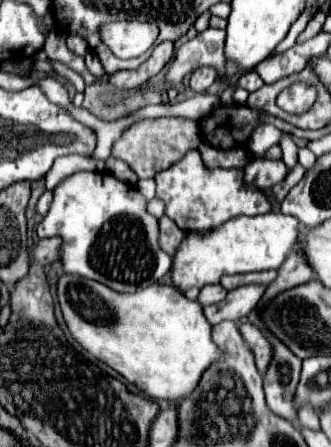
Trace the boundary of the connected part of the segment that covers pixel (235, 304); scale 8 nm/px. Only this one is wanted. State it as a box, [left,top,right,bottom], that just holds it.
[204,283,266,325]

